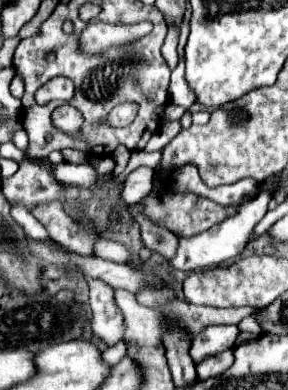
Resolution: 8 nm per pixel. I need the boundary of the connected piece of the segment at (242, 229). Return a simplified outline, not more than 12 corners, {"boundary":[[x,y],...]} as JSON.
{"boundary":[[258,195],[210,231],[180,239],[174,269],[232,261],[272,197]]}

